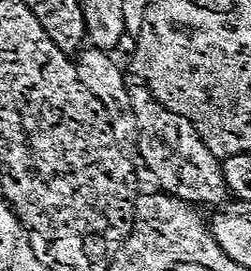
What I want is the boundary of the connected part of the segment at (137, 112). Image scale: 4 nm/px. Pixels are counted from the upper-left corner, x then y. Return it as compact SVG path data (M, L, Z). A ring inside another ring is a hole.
M144 83L129 84L130 107L134 107L134 116L138 119L140 147L138 157L144 160L146 168L157 181L159 192L187 201L189 205L220 205L229 200L230 192L224 178L224 166L221 158L210 151L207 143L198 135L194 123L182 115L167 109L152 94Z

